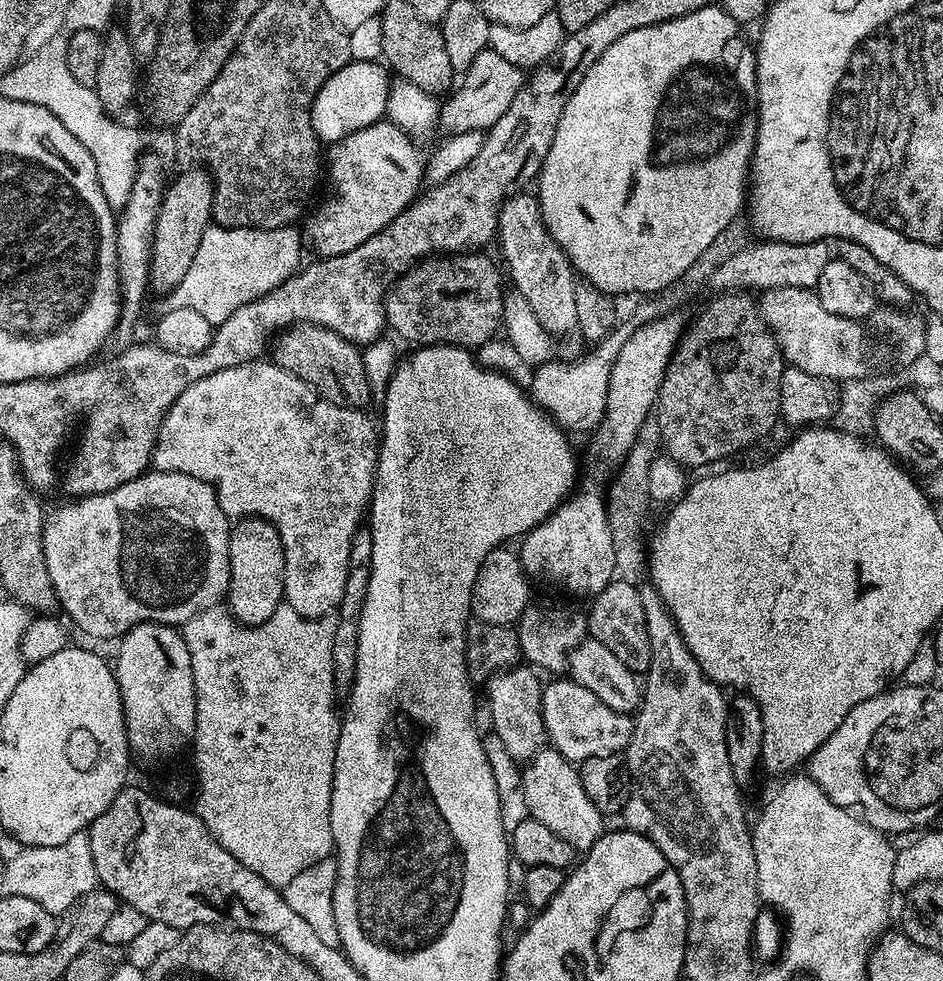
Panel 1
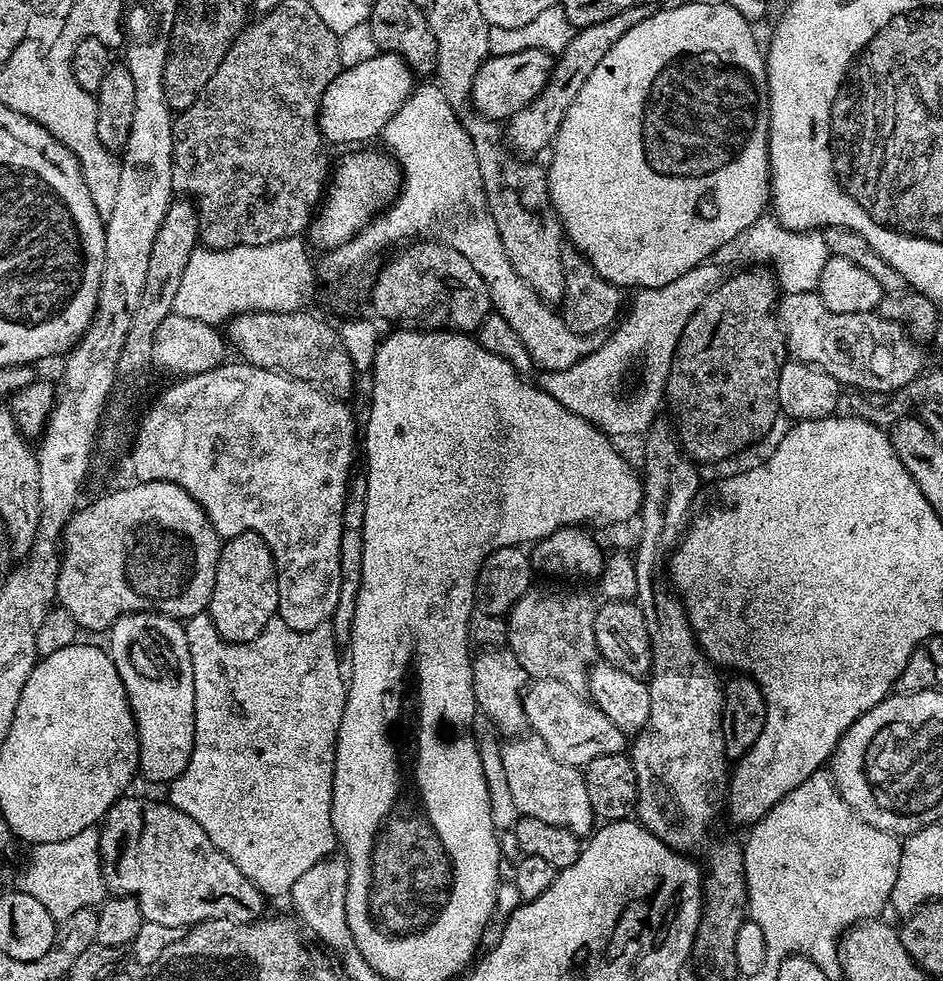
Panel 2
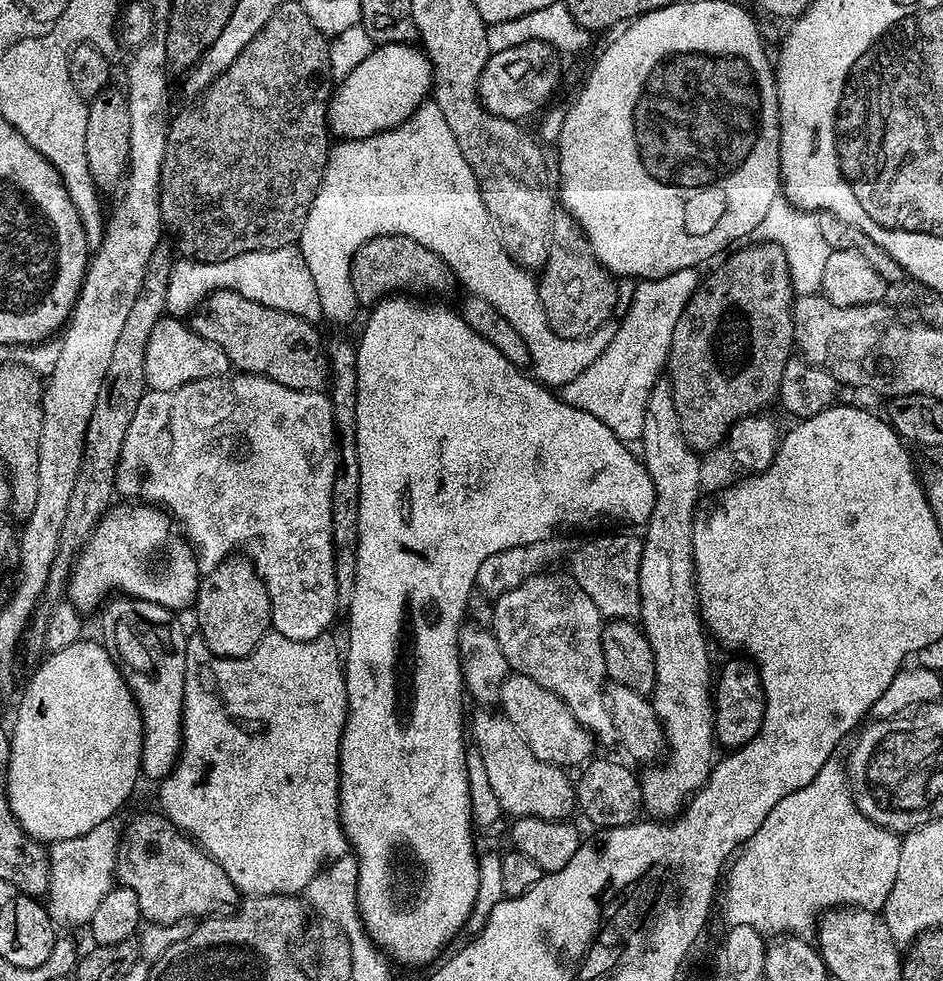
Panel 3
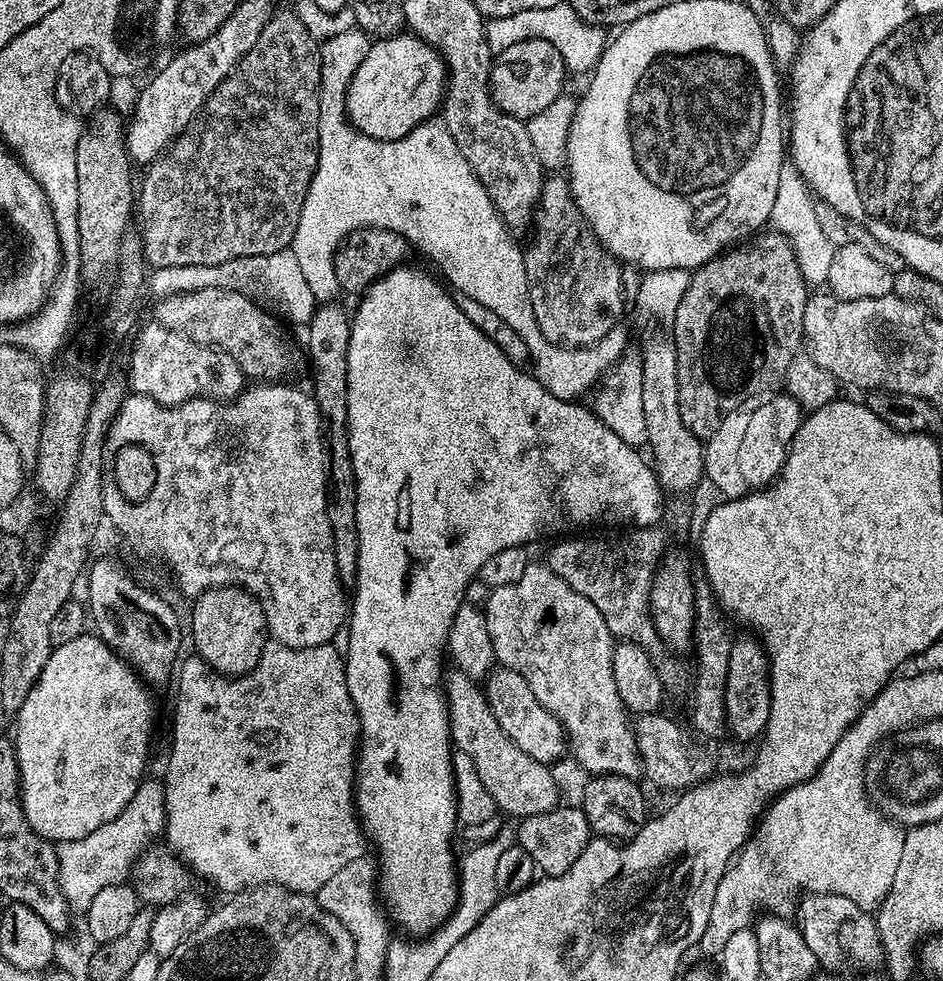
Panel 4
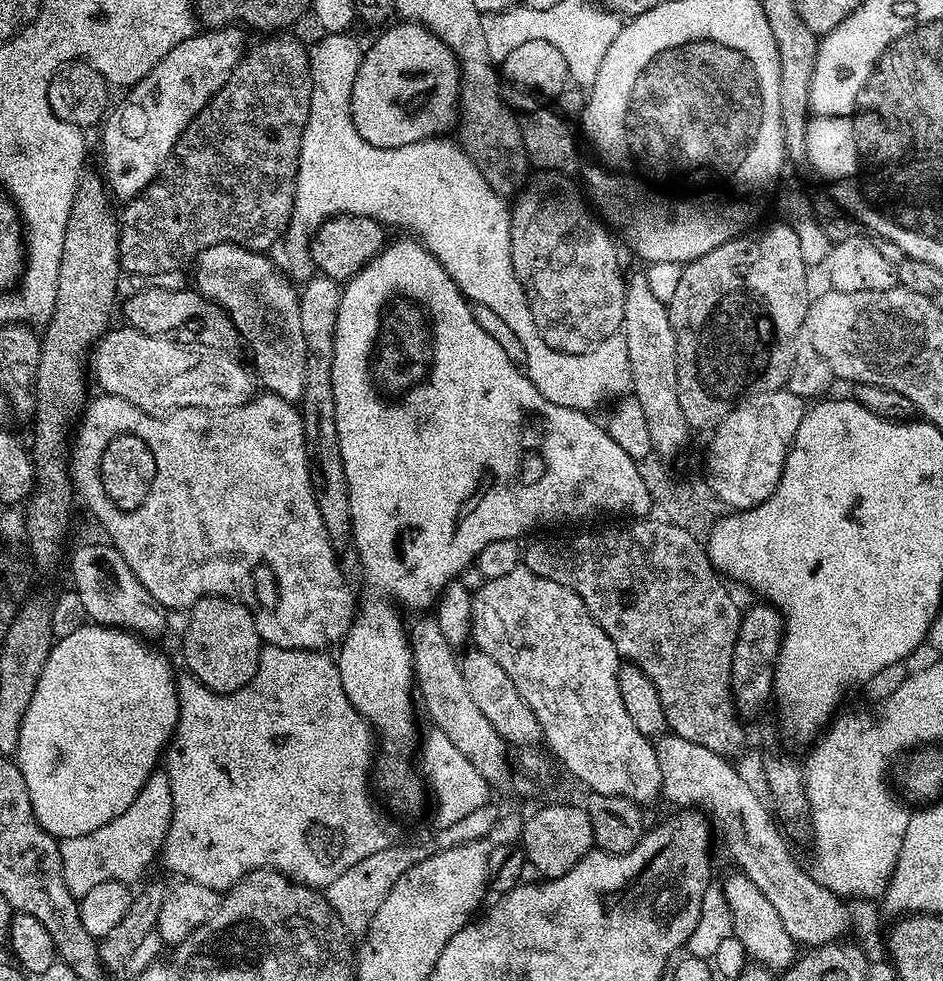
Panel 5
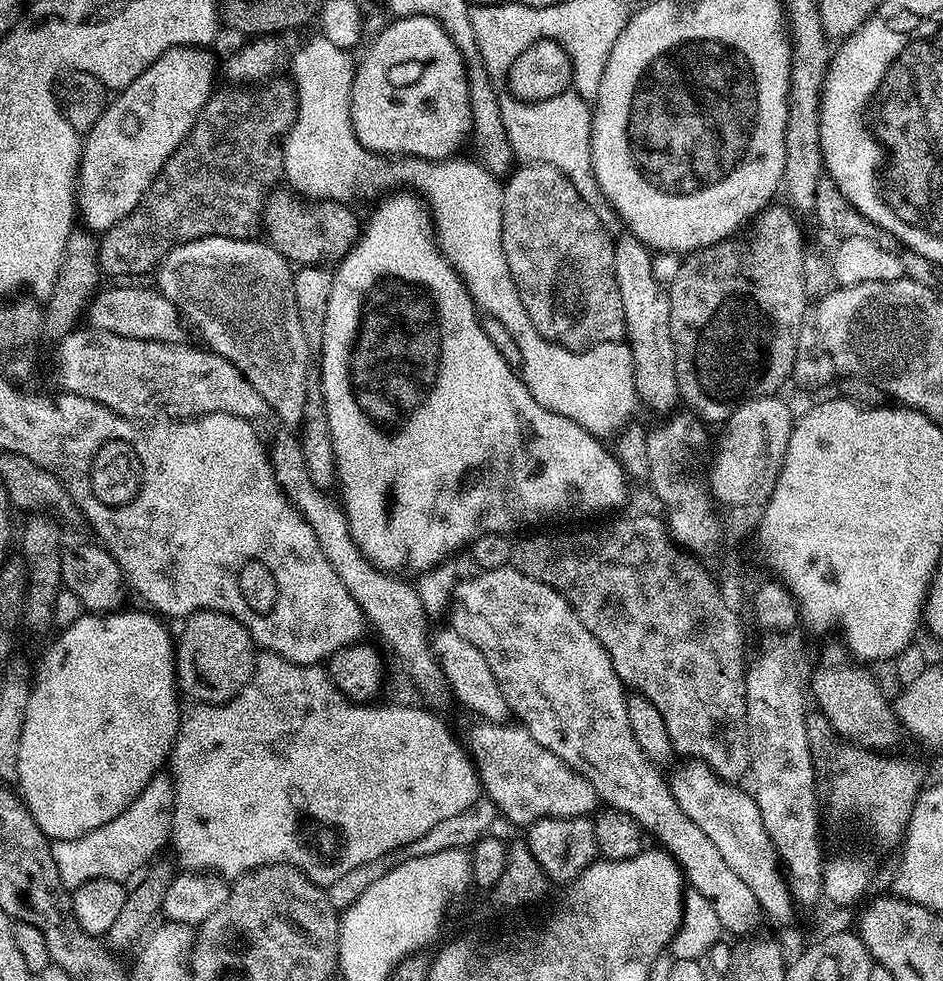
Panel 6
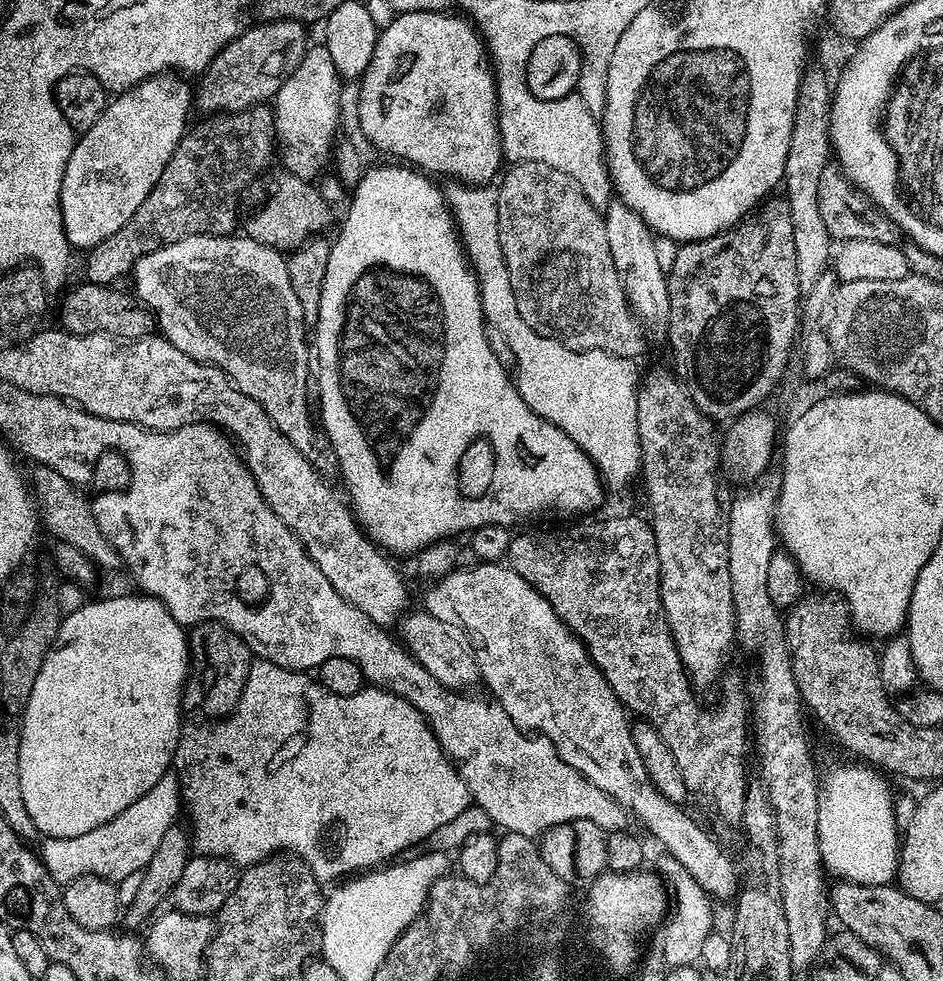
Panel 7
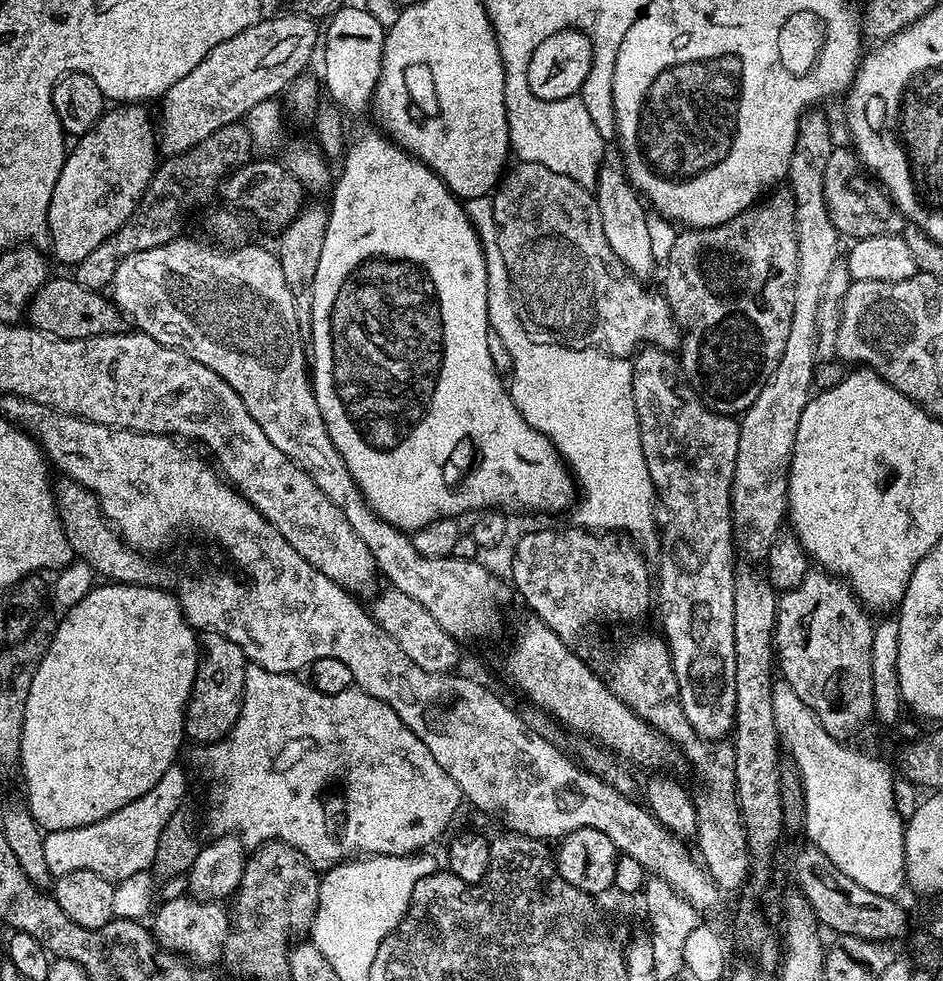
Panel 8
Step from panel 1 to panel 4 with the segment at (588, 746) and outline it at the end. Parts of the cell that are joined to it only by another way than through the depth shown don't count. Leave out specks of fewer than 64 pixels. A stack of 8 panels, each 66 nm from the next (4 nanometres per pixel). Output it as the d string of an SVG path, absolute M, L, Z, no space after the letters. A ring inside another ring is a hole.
M503 666L493 669L485 679L484 693L499 726L530 758L550 766L563 752L565 755L568 747L564 728L556 716L537 701L529 683L517 671Z

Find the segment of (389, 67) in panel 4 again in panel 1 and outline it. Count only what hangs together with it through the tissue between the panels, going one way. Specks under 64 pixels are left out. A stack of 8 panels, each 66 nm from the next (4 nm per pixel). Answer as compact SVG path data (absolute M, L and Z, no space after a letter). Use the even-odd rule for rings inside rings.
M375 59L352 60L346 66L342 66L342 70L330 74L330 78L326 78L322 90L318 90L318 94L314 98L312 125L316 137L325 145L331 146L336 141L346 138L366 126L381 123L387 110L390 89L388 76L390 77L389 69Z

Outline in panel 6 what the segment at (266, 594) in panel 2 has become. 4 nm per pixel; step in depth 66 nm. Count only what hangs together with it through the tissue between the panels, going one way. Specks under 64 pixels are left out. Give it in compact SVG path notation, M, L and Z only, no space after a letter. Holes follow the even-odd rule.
M202 610L183 621L184 629L178 632L176 648L176 678L181 693L198 704L225 704L233 700L250 682L256 669L258 649L252 636L230 614Z

